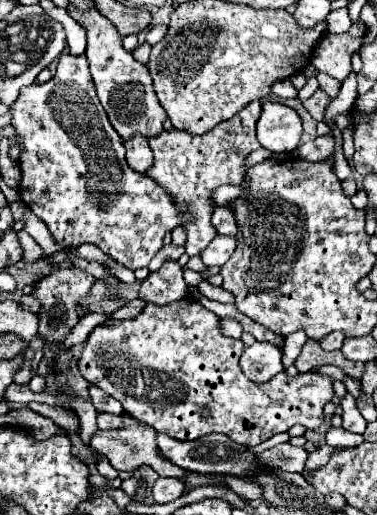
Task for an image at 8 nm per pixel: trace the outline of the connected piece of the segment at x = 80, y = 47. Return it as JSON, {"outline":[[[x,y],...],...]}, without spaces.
{"outline":[[[65,26],[65,32],[67,32],[67,40],[69,40],[69,52],[73,56],[81,56],[85,54],[85,48],[87,48],[87,34],[81,26]]]}

